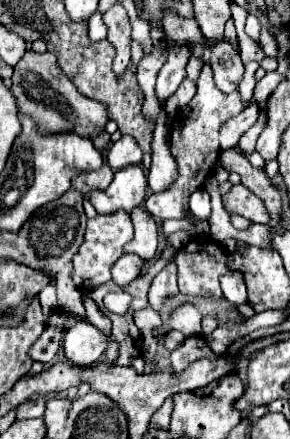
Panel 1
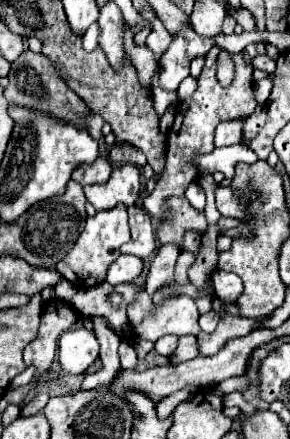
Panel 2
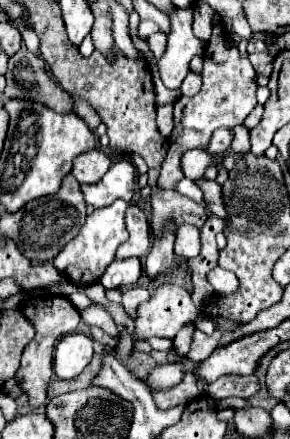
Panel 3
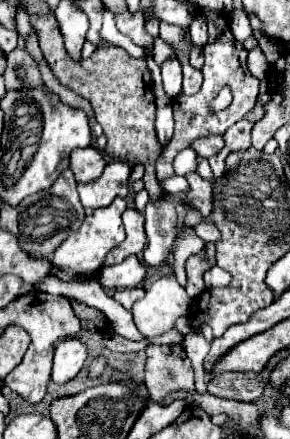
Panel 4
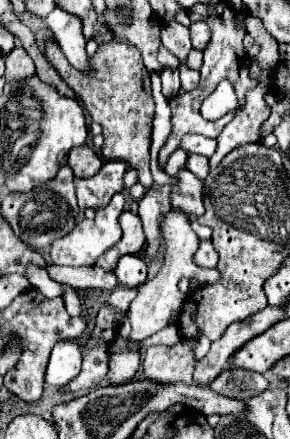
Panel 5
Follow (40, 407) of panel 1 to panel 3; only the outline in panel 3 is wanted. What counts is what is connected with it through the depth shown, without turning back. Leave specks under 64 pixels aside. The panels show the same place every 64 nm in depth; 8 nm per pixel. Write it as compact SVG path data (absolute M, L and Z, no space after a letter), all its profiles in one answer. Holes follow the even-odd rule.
M42 292L38 296L32 296L30 300L26 300L22 304L22 312L32 320L32 324L36 328L36 336L24 350L24 360L22 360L22 366L16 376L22 380L20 388L28 394L29 405L32 408L40 408L47 398L48 378L52 376L52 360L54 360L56 342L62 336L76 330L80 316L78 316L78 310L68 302L66 296L58 296L52 292Z

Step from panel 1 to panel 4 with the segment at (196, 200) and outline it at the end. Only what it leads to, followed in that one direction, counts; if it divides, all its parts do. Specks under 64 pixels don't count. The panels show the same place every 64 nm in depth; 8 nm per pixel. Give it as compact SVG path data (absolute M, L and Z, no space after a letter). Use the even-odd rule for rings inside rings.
M174 176L172 180L164 180L160 182L162 188L166 188L168 192L172 194L188 194L190 192L190 186L188 186L188 180L182 178L182 176Z

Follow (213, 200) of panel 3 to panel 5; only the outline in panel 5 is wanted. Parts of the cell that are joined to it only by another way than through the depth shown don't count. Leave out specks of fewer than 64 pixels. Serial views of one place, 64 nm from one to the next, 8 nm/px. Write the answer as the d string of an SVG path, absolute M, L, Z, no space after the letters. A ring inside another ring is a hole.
M180 170L178 176L180 184L172 188L172 206L184 210L186 214L202 216L204 208L204 182L192 176L188 170Z

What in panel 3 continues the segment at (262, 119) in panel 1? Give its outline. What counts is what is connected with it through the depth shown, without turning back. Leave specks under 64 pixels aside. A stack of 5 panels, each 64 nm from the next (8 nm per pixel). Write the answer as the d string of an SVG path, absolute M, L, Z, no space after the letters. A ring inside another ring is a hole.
M257 104L253 111L248 115L246 120L243 122L243 125L251 130L255 128L262 119L264 107L262 105Z

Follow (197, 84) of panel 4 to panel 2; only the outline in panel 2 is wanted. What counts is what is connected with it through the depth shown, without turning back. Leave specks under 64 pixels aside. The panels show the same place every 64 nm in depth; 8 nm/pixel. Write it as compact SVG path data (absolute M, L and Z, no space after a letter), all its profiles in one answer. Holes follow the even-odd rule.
M186 78L182 84L180 84L177 94L178 94L178 100L176 100L173 104L173 108L177 108L178 105L183 101L186 100L187 98L191 98L192 94L196 91L197 88L197 79L192 78Z

